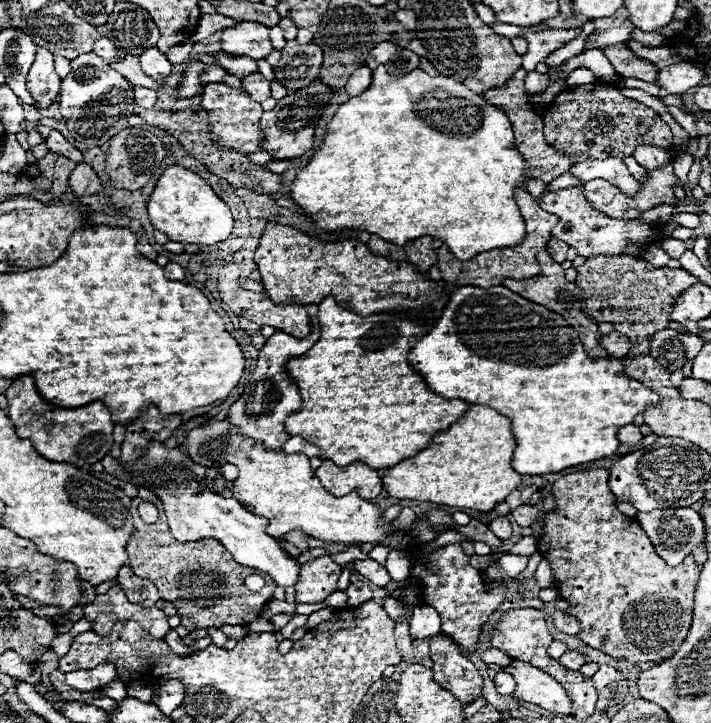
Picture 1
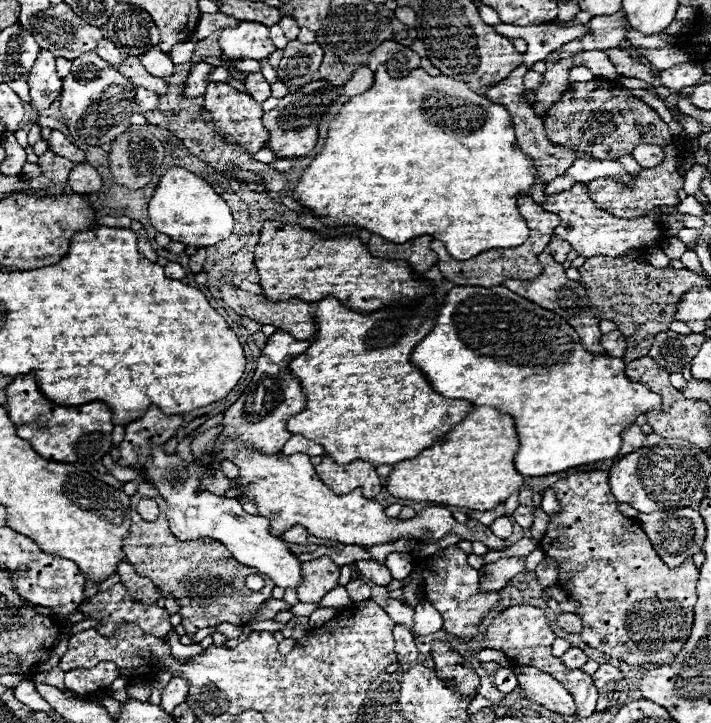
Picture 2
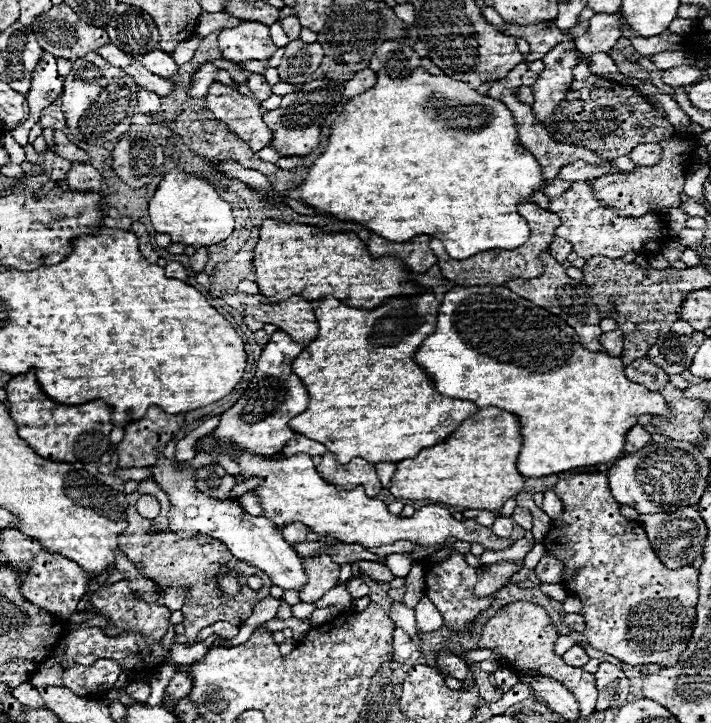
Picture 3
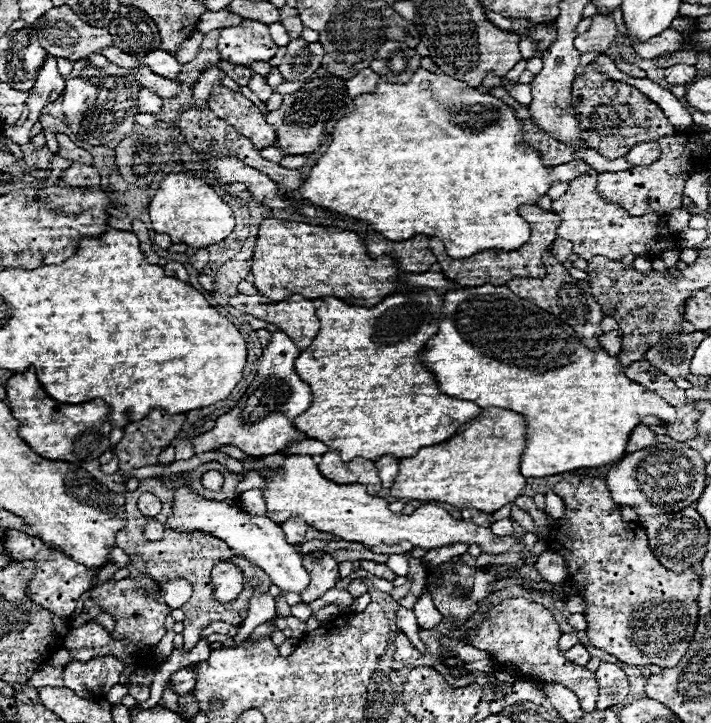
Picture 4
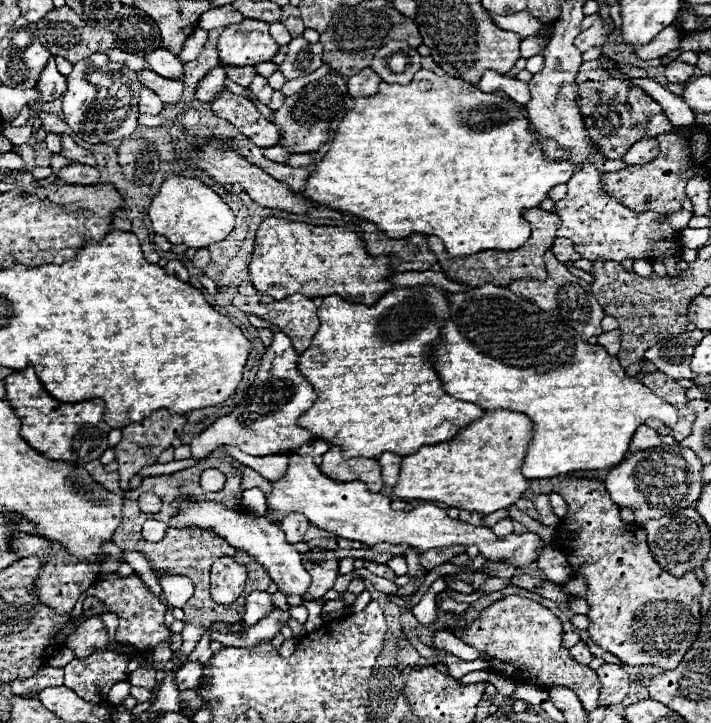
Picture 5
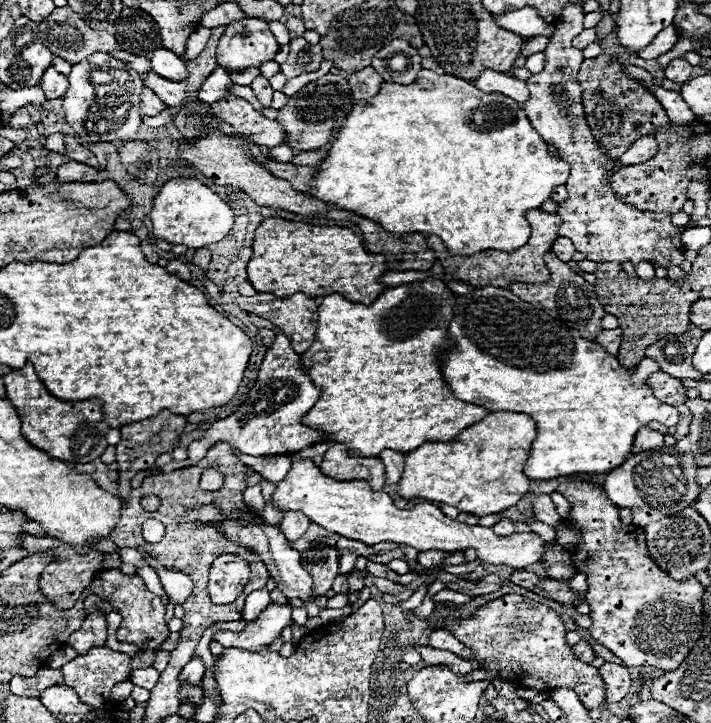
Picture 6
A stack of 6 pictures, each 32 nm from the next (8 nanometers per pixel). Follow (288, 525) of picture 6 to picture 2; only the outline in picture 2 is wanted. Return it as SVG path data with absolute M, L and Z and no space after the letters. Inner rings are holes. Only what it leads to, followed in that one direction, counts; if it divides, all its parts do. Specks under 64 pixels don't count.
M294 526L292 530L286 530L282 534L282 538L286 542L294 542L294 544L306 544L306 538L308 538L308 532L302 528L302 526Z

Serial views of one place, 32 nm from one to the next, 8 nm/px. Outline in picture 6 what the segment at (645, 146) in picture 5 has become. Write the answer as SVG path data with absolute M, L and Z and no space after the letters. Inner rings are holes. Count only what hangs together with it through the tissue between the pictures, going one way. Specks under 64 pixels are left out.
M644 136L638 138L622 156L620 156L620 164L628 166L628 164L638 164L638 162L646 162L650 160L658 150L658 144L654 140L654 136Z

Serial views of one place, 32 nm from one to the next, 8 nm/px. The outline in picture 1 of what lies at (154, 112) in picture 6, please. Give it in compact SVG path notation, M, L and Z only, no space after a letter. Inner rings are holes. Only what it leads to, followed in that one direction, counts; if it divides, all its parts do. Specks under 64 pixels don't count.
M134 88L134 100L140 108L150 110L156 106L156 92L148 90L148 88Z

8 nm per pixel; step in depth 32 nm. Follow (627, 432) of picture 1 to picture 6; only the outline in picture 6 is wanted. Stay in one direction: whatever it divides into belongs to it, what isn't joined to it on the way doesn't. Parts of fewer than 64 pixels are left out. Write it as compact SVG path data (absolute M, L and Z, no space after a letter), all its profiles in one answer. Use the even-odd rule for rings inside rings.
M644 426L636 434L636 440L634 440L634 446L632 446L632 454L644 452L644 450L654 450L654 448L664 448L664 434Z

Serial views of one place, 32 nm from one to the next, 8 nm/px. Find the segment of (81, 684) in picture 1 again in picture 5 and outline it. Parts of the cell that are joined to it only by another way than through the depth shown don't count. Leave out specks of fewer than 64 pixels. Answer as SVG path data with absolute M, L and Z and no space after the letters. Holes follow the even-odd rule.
M112 650L92 652L88 658L74 658L64 666L64 685L72 688L90 704L108 704L108 692L114 684L126 680L128 656Z

